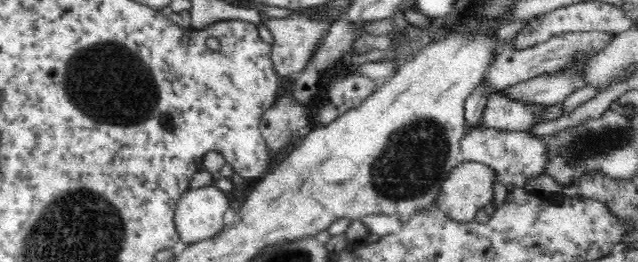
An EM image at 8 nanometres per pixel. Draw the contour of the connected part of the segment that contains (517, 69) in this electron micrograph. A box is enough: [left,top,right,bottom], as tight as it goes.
[465,31,615,129]

